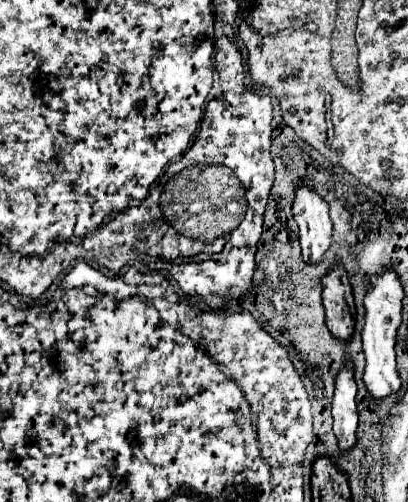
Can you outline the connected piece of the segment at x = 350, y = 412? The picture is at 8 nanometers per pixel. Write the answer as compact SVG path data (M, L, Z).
M345 367L335 381L333 397L333 433L341 451L349 451L357 443L357 385L353 379L353 367Z

